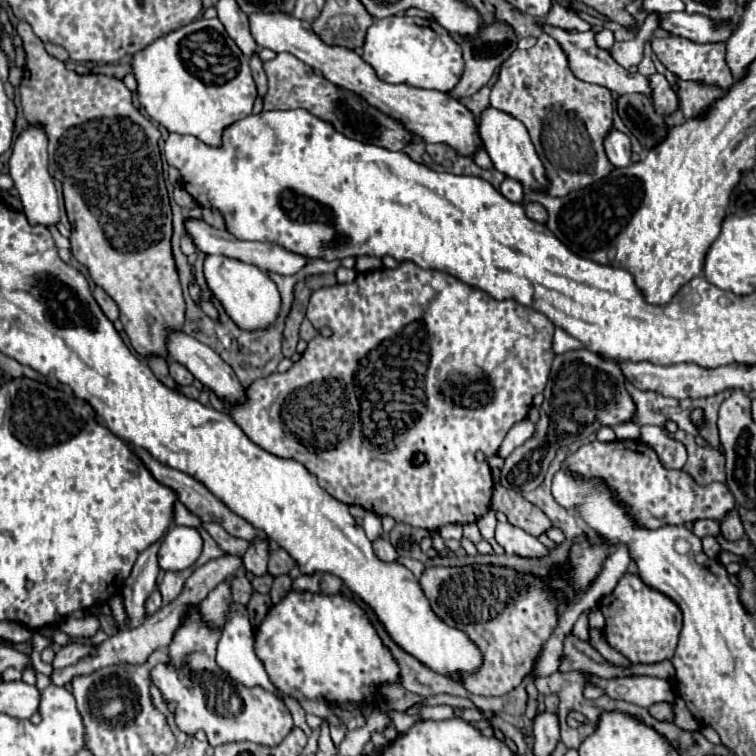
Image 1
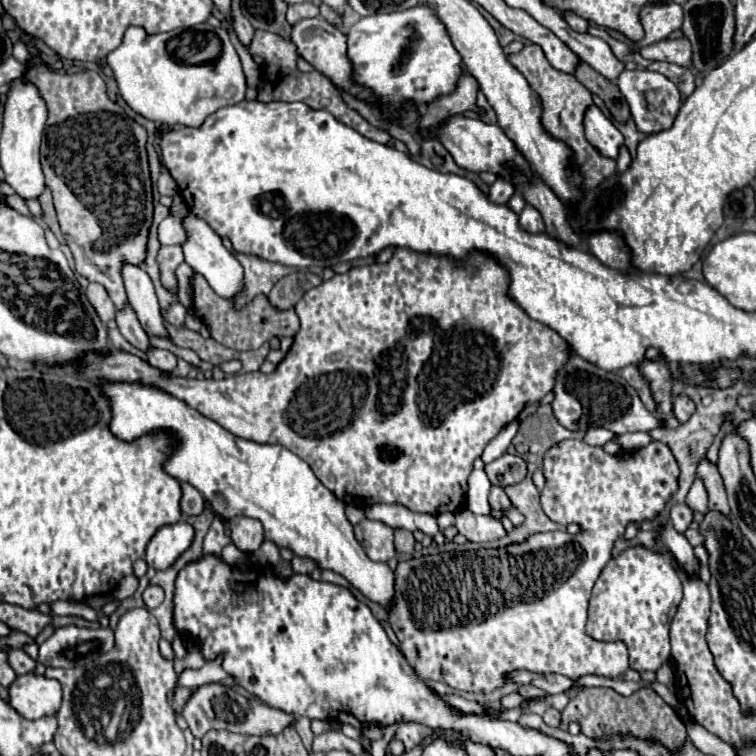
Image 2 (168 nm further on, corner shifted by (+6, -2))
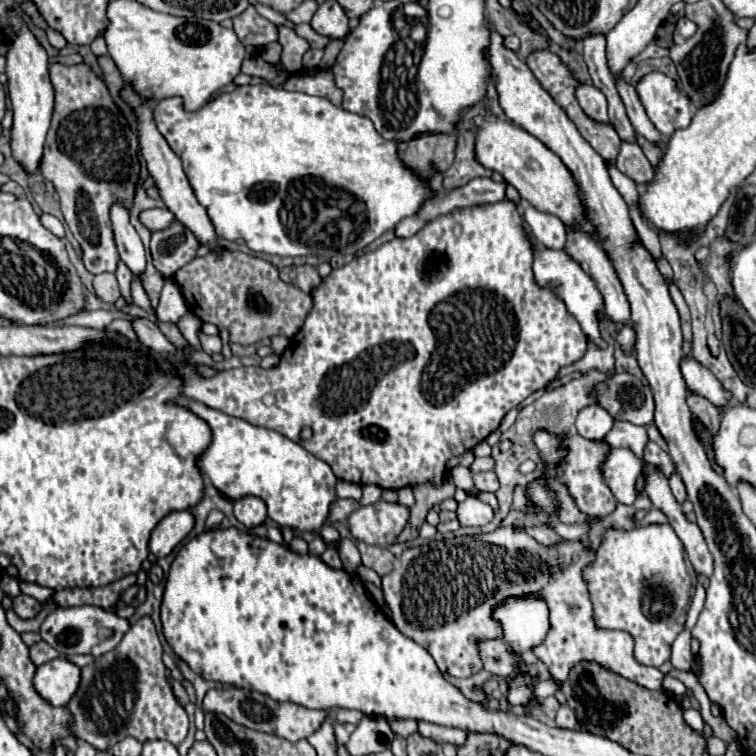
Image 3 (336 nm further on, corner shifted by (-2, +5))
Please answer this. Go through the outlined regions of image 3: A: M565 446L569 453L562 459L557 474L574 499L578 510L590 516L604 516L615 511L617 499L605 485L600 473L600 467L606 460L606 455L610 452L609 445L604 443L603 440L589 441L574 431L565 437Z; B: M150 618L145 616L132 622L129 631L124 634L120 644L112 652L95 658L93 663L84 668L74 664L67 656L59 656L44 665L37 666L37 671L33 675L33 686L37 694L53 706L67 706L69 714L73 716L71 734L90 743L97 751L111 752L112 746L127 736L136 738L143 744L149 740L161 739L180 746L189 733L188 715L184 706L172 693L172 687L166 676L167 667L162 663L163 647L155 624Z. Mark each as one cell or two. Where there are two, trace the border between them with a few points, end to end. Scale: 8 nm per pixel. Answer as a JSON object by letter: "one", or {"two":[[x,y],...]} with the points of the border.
{"A":"one","B":{"two":[[81,668],[79,684],[68,700],[67,705]]}}

